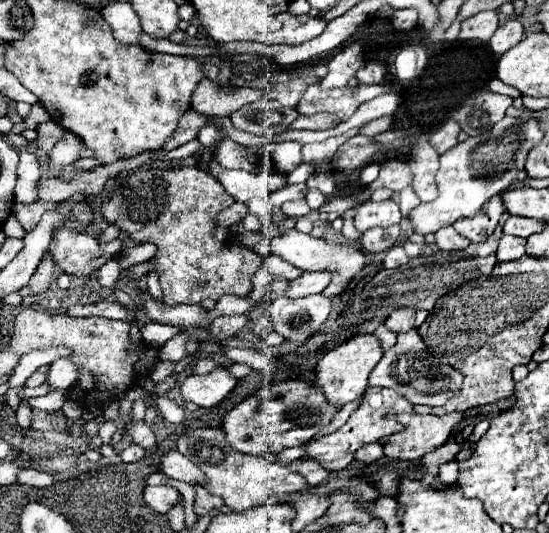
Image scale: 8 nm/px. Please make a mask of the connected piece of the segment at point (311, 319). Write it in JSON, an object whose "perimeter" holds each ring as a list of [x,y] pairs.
{"perimeter":[[[272,281],[270,291],[274,295],[274,303],[270,307],[272,323],[276,331],[296,343],[304,343],[314,333],[322,329],[322,323],[328,319],[332,301],[324,295],[310,295],[306,299],[286,299],[282,291],[286,291],[286,281]]]}

